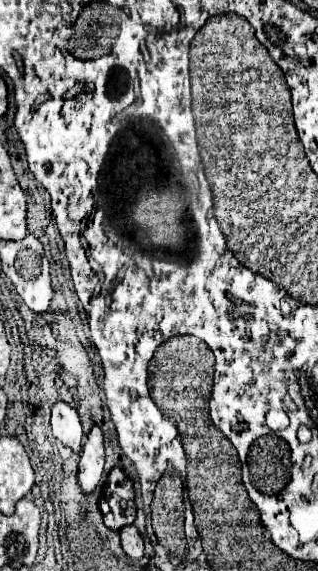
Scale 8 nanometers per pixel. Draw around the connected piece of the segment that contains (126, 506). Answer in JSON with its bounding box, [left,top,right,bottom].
[104,467,136,531]

